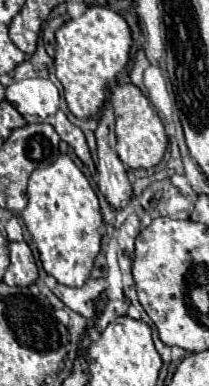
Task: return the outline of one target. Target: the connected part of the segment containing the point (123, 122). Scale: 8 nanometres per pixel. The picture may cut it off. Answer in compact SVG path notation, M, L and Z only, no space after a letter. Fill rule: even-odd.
M125 83L125 85L115 85L111 89L111 103L115 109L115 133L117 133L117 155L121 163L129 169L151 169L155 167L167 149L167 133L163 119L159 113L153 109L149 99L141 93L139 87Z

